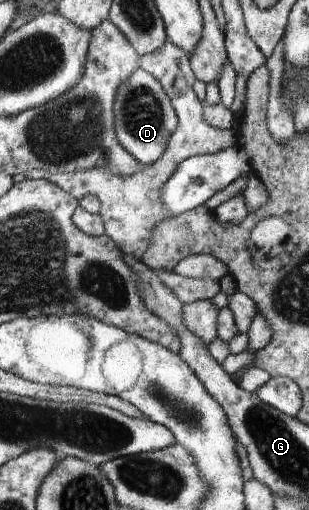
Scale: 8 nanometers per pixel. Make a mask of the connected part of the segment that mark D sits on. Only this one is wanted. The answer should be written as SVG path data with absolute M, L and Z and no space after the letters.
M142 68L136 69L122 87L118 87L118 95L114 101L114 135L118 143L142 165L156 163L166 147L174 131L178 127L178 117L174 106L158 79Z

